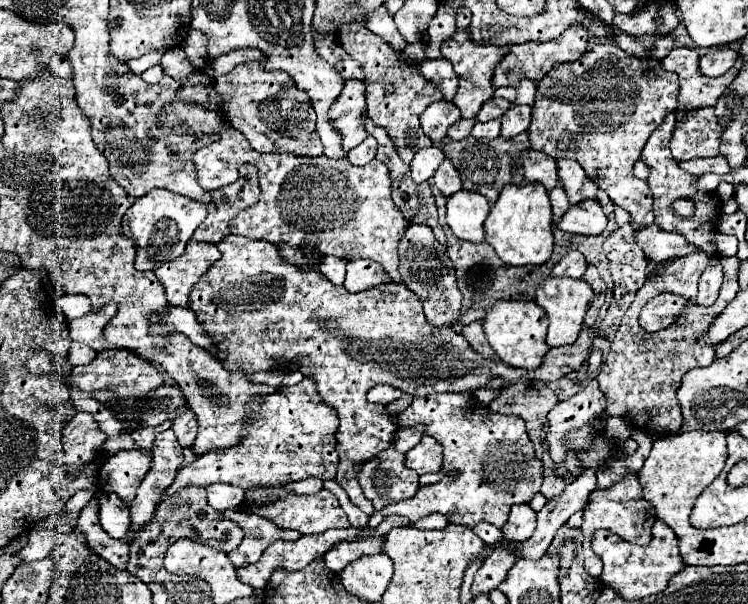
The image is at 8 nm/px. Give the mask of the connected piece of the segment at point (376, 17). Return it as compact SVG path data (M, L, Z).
M383 5L377 7L375 11L371 11L371 23L367 23L365 27L367 27L371 33L383 37L395 51L401 51L401 49L407 45L407 41L401 37L399 29L395 27L393 15L389 15Z

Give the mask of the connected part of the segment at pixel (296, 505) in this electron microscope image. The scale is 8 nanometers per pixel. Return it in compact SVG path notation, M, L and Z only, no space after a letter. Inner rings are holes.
M321 489L315 495L287 495L283 499L277 499L273 503L247 503L243 501L239 507L235 507L237 511L245 511L245 513L255 513L259 517L265 517L269 521L273 521L277 527L281 529L295 529L301 531L301 535L313 535L313 533L323 533L327 529L333 527L341 527L347 529L351 527L347 521L347 515L343 515L343 509L339 507L339 501L335 499L335 495L327 489Z

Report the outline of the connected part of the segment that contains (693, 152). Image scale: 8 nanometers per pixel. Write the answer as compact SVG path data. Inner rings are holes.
M713 109L687 111L683 119L677 119L675 133L671 137L671 153L677 161L695 157L715 157L719 153L719 139L723 121L713 121Z

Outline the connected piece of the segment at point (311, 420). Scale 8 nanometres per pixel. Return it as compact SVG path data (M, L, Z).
M305 377L301 383L293 387L279 387L263 399L249 399L245 419L249 419L249 423L243 429L241 443L231 449L199 455L191 465L179 469L173 485L161 499L167 499L179 491L179 487L189 485L209 487L213 483L229 483L249 491L255 487L281 487L307 477L335 479L339 463L335 431L339 417L333 407L323 403L313 379Z

